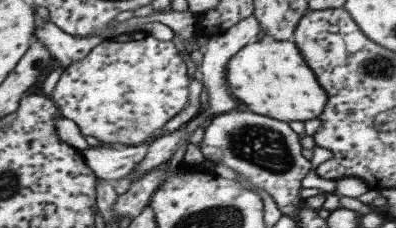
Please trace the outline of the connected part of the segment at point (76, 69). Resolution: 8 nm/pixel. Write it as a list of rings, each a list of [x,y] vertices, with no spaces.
[[[130,31],[112,35],[95,45],[82,59],[66,66],[49,97],[60,116],[73,121],[83,136],[94,137],[100,145],[148,145],[155,139],[152,135],[186,106],[191,82],[186,65],[170,40],[159,41],[146,32]]]

